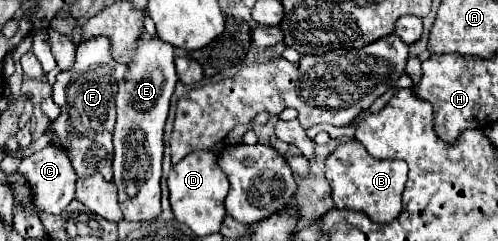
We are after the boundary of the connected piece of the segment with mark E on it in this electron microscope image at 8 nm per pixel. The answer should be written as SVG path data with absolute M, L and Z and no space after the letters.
M141 39L135 61L129 63L115 95L117 123L113 131L113 183L119 189L119 205L127 221L149 221L161 213L161 159L163 129L169 113L169 99L177 85L173 45L159 39Z

